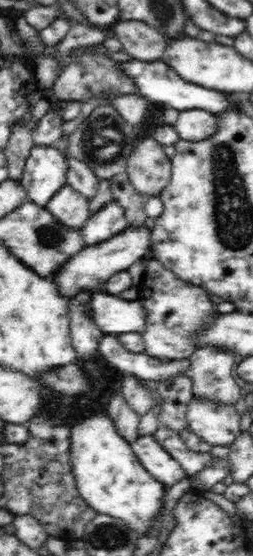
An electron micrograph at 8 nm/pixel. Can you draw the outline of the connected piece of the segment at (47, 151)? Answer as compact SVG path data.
M34 146L30 148L29 156L25 160L25 168L22 169L21 183L25 192L28 193L27 200L35 205L45 206L55 192L68 184L66 179L66 160L63 154L55 146Z

